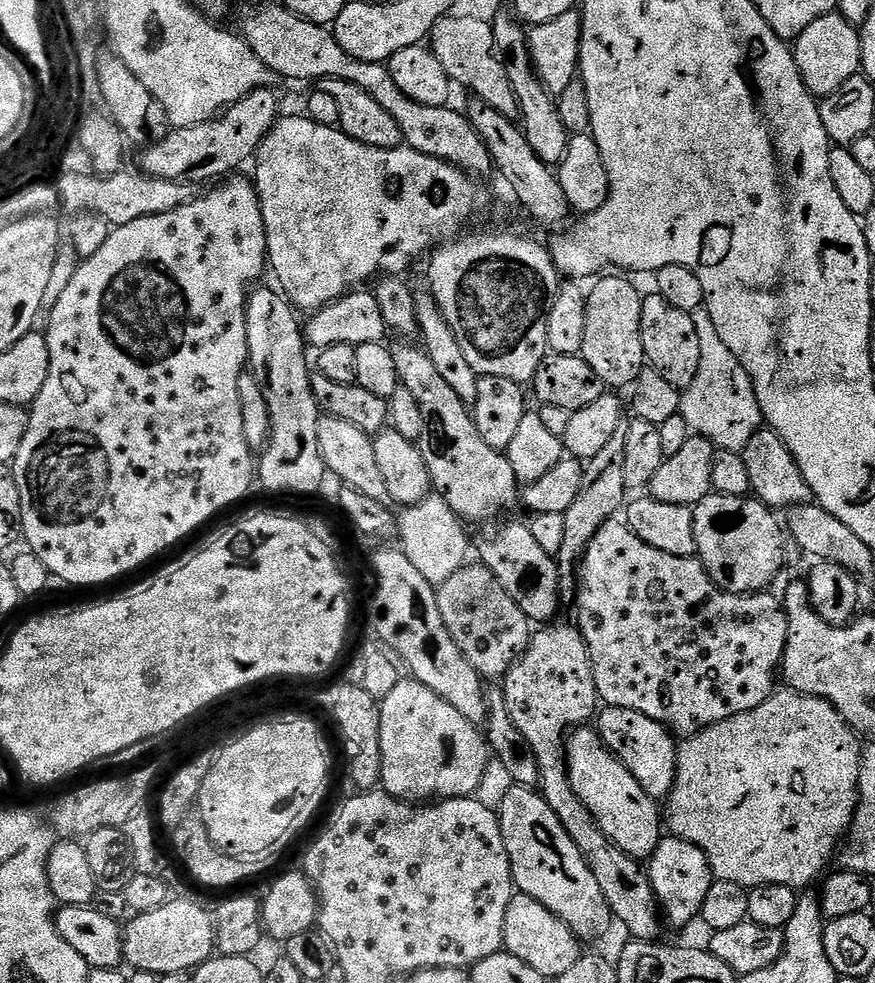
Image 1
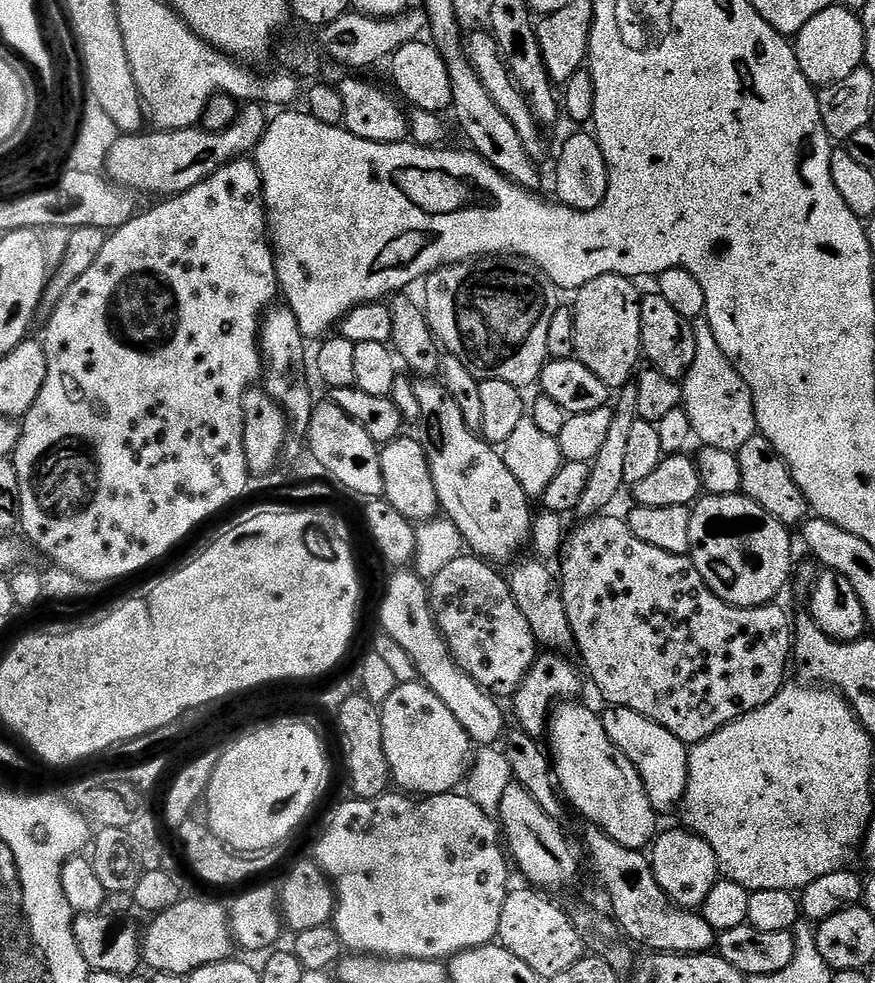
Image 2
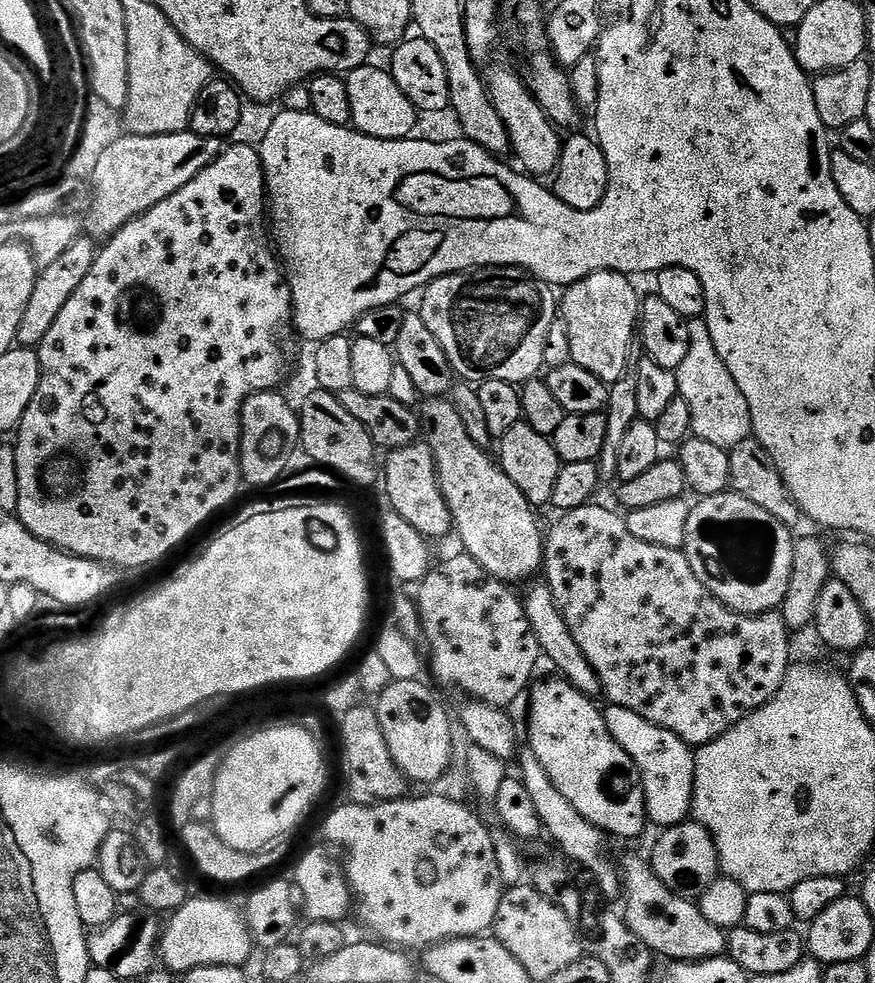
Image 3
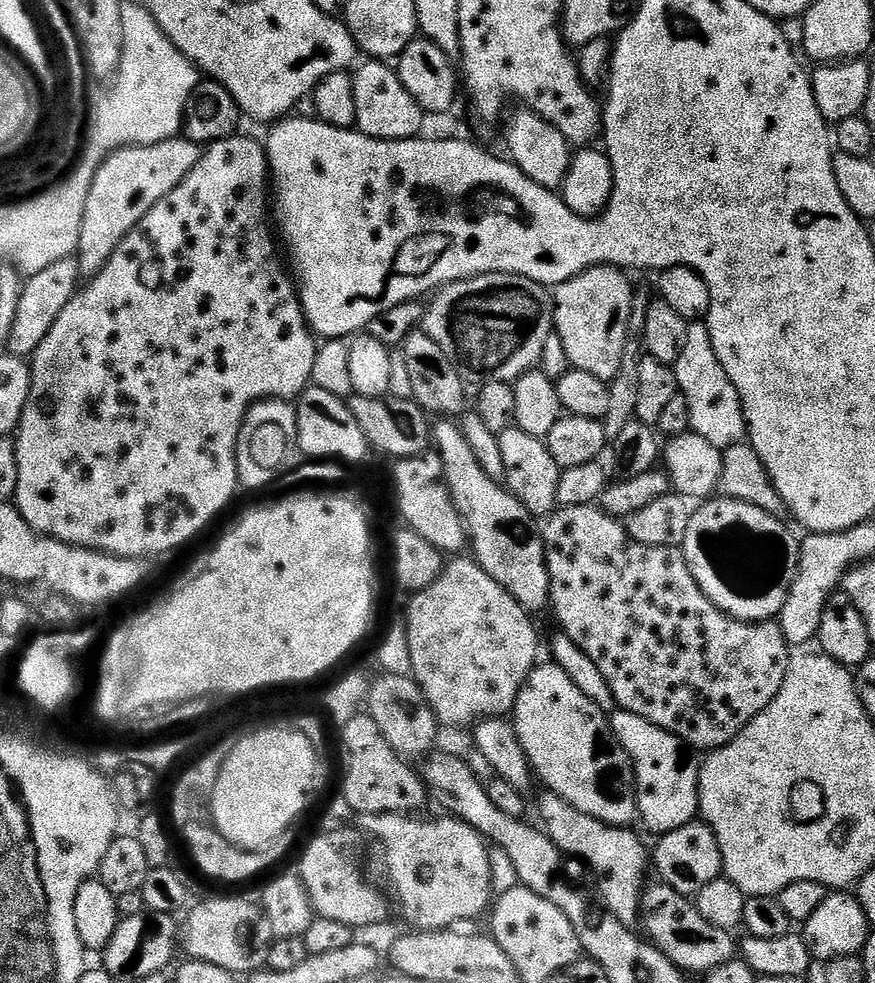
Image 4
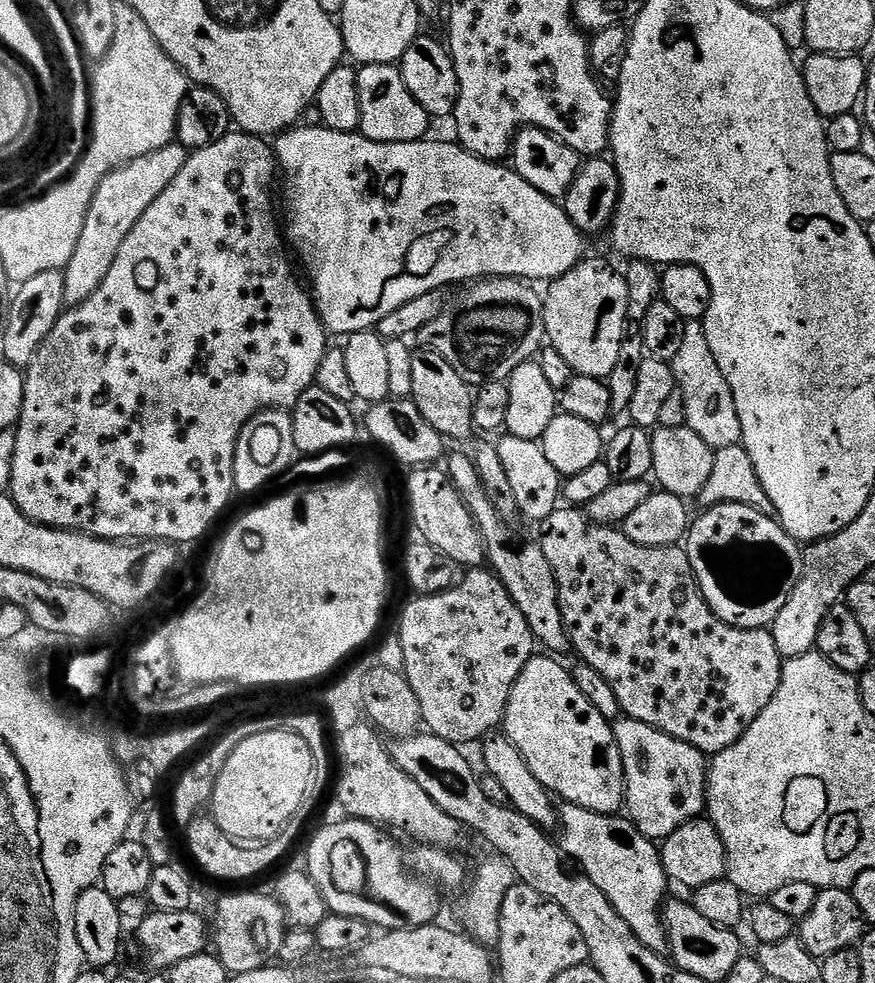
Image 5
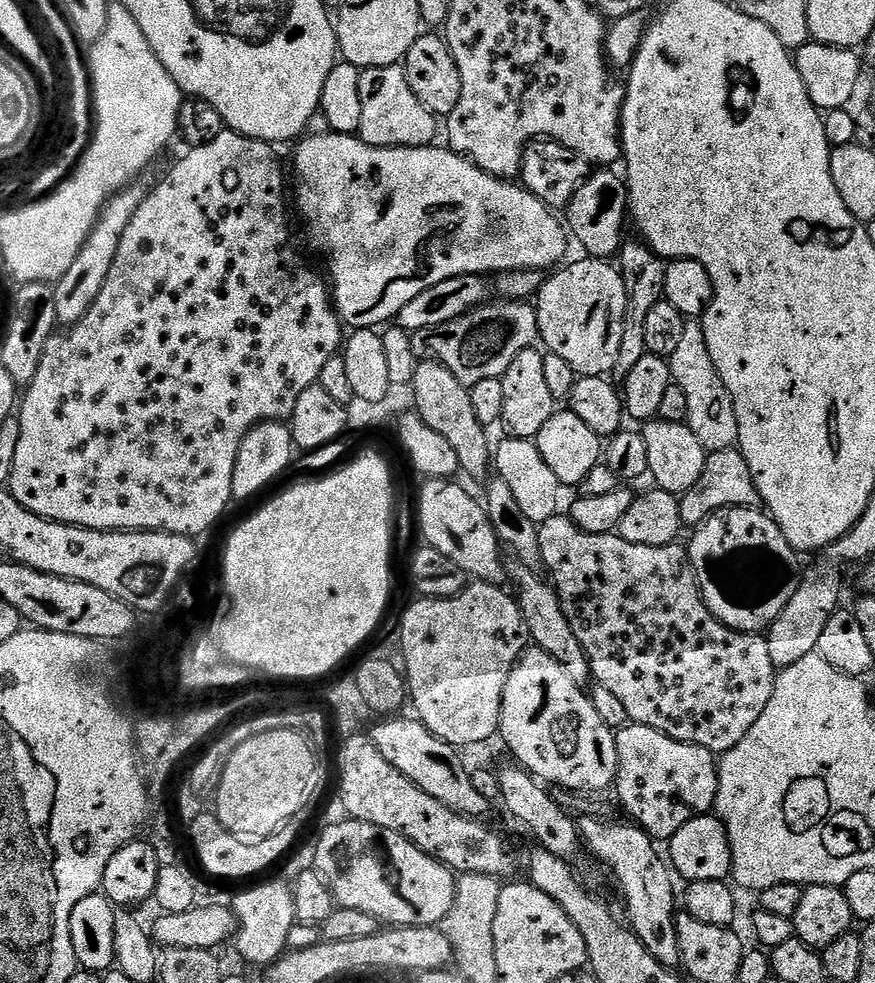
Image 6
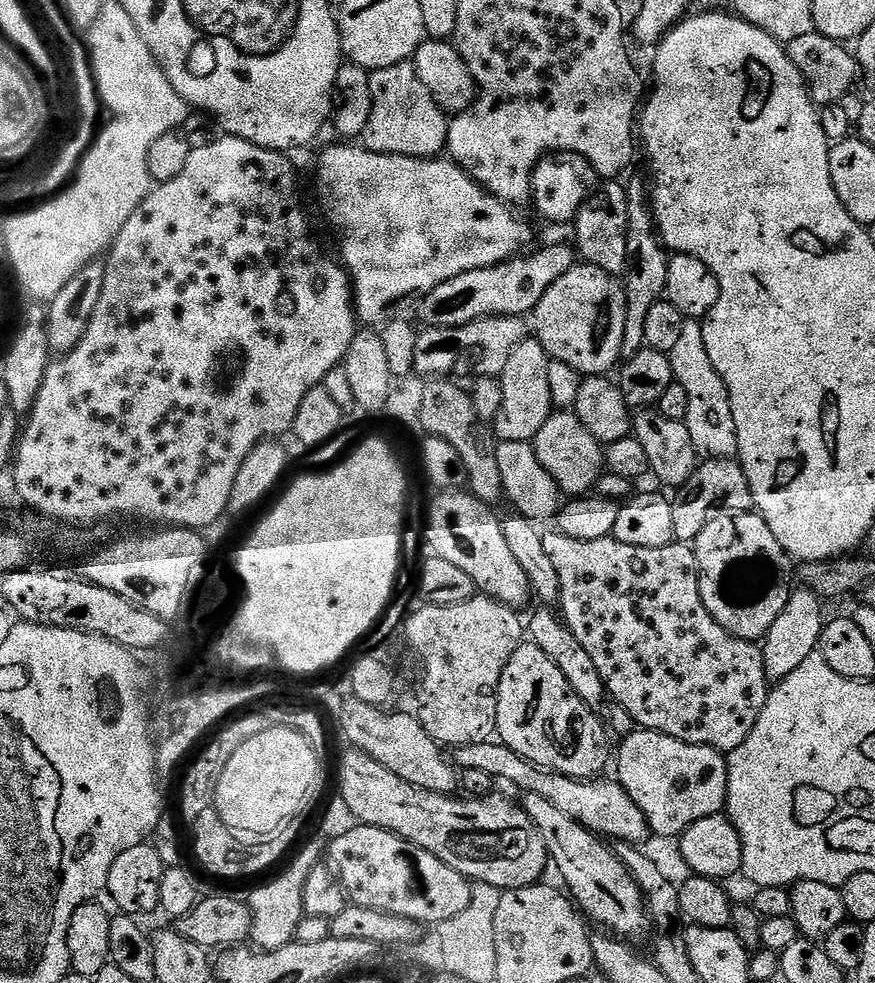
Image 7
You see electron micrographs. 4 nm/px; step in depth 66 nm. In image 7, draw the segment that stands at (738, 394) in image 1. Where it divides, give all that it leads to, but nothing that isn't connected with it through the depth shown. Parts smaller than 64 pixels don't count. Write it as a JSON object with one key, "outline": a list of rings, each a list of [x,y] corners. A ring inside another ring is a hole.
{"outline":[[[685,319],[682,335],[670,354],[672,374],[675,383],[686,386],[686,394],[690,398],[686,423],[697,453],[708,458],[732,458],[738,450],[738,438],[734,430],[734,414],[730,410],[730,394],[718,370],[714,370],[710,354],[706,354],[706,342],[702,342],[703,329],[701,321]]]}

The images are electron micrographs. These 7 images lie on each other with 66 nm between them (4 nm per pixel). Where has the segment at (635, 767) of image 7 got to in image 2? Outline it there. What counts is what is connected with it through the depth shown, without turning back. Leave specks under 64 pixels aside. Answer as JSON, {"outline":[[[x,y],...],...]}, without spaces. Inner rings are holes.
{"outline":[[[611,706],[603,710],[604,729],[610,742],[614,742],[614,746],[618,746],[618,750],[622,750],[622,754],[626,754],[630,762],[634,762],[642,778],[642,786],[646,786],[646,798],[650,798],[654,810],[658,814],[664,814],[671,808],[679,809],[680,803],[684,801],[684,795],[688,792],[689,745],[674,738],[674,734],[658,726],[658,722],[650,722],[650,718],[642,714],[634,714],[634,710]]]}

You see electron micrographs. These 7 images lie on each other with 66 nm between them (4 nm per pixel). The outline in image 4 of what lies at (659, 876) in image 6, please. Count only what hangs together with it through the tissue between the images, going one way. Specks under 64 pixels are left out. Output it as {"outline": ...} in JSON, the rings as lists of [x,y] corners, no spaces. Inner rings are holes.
{"outline":[[[547,790],[541,793],[539,823],[544,833],[565,857],[577,856],[588,863],[588,868],[596,879],[596,892],[604,903],[603,911],[618,918],[622,926],[635,929],[640,924],[640,900],[644,897],[646,887],[644,875],[650,872],[649,845],[647,848],[632,833],[631,827],[619,828],[606,822],[598,822],[598,818],[582,814],[582,810],[570,806],[570,802],[566,802],[558,794]]]}

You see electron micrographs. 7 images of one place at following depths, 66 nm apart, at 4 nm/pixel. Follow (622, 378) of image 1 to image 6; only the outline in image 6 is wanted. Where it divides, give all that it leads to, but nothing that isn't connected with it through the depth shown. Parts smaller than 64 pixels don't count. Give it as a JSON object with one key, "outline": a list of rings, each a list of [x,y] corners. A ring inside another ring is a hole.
{"outline":[[[595,258],[583,259],[573,264],[565,263],[559,270],[553,271],[536,293],[534,307],[539,339],[542,344],[544,340],[543,347],[548,352],[570,362],[577,377],[607,377],[616,367],[618,346],[622,346],[628,309],[624,276],[615,263]]]}

